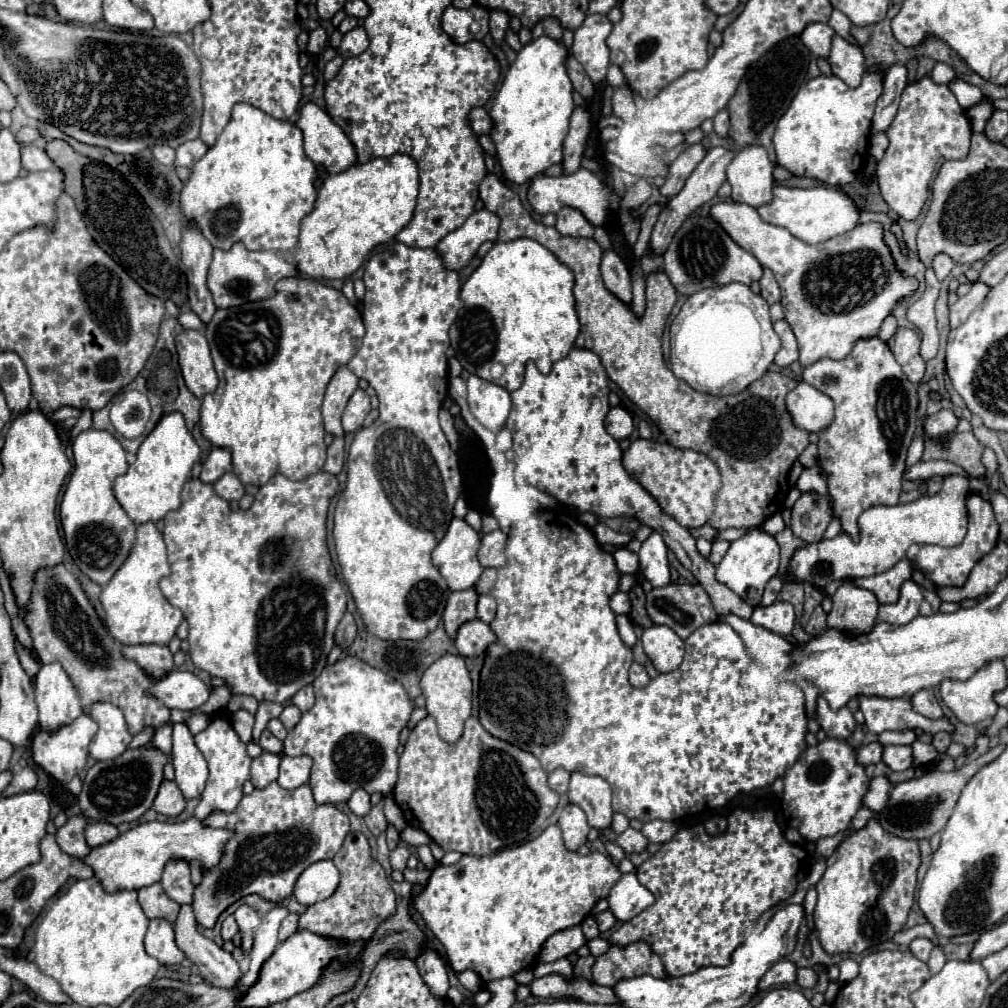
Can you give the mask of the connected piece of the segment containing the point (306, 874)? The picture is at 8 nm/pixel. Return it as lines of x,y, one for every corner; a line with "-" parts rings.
321,860
303,870
295,884
295,898
299,904
311,906
315,902
327,900
339,886
339,870
333,860

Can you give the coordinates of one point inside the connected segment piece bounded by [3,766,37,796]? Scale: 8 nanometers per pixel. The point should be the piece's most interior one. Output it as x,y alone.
25,780

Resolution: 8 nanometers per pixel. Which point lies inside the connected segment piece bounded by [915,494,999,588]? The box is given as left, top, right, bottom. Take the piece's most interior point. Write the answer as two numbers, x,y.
944,567

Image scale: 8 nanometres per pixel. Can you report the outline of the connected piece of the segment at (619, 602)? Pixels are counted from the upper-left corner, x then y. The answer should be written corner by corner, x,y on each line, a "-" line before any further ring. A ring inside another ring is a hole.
615,592
611,596
609,604
611,604
611,610
615,614
629,614
629,610
631,610
631,602
629,602
629,596
625,592

